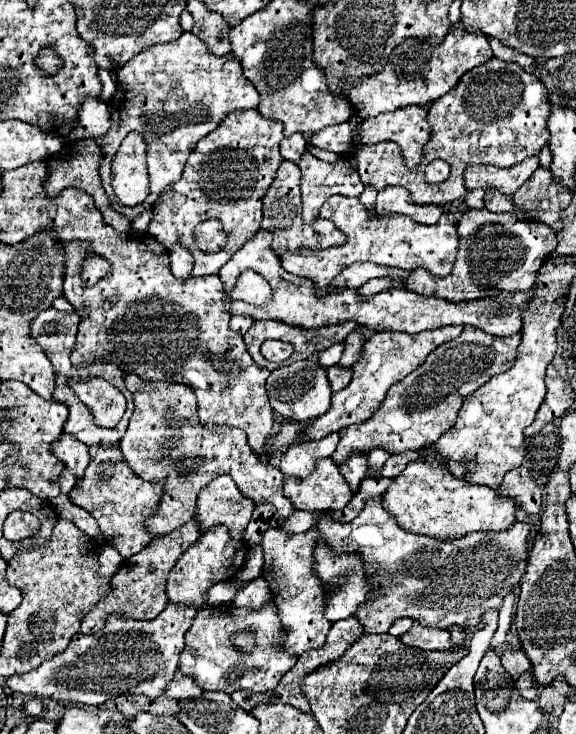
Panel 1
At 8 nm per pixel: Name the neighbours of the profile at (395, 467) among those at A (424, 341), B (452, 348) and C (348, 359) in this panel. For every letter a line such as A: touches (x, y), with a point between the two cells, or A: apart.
A: apart
B: touches (408, 450)
C: apart

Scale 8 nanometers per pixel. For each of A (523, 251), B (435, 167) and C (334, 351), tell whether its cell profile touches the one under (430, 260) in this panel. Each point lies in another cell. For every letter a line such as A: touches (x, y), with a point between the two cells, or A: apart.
A: touches (454, 261)
B: apart
C: apart

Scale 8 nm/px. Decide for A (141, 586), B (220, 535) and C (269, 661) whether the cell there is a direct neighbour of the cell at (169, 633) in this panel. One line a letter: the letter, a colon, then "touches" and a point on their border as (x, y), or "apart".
A: touches (125, 615)
B: touches (184, 605)
C: touches (184, 638)

